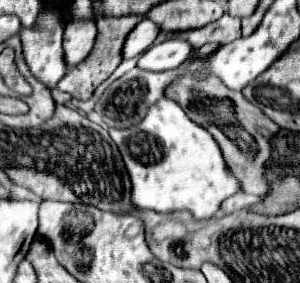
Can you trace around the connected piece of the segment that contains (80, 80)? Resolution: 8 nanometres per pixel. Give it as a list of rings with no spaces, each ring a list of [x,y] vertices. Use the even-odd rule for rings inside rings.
[[[120,16],[120,18],[98,18],[96,20],[96,26],[98,26],[98,36],[96,36],[96,42],[94,42],[94,48],[92,48],[92,54],[88,54],[88,58],[72,68],[68,68],[68,74],[64,74],[64,78],[56,84],[58,90],[62,92],[68,92],[70,96],[78,98],[78,100],[88,100],[92,96],[92,92],[116,70],[116,66],[120,64],[120,48],[122,48],[122,42],[126,38],[126,34],[134,28],[136,22],[140,22],[142,18],[146,16]]]

